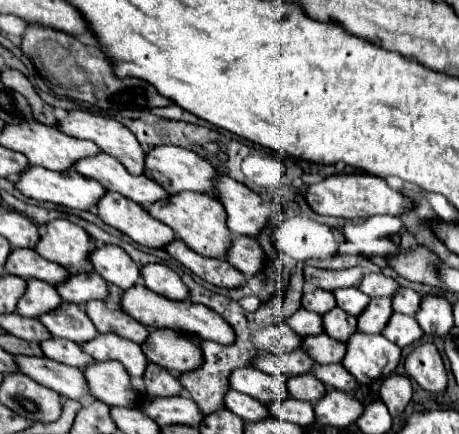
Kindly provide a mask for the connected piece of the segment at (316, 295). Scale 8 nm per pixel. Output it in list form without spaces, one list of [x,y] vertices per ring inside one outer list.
[[[310,290],[310,292],[304,292],[302,294],[302,306],[316,312],[316,314],[324,314],[328,310],[332,310],[336,304],[334,304],[334,296],[328,292],[328,290]]]

